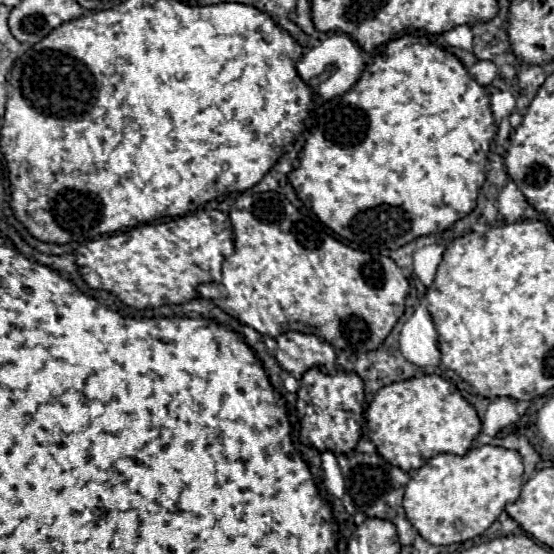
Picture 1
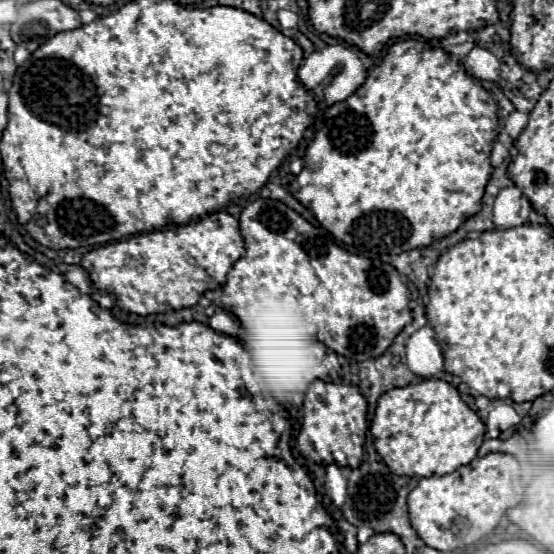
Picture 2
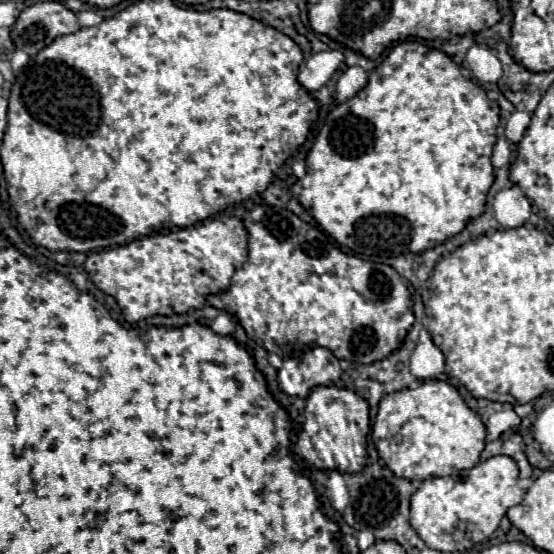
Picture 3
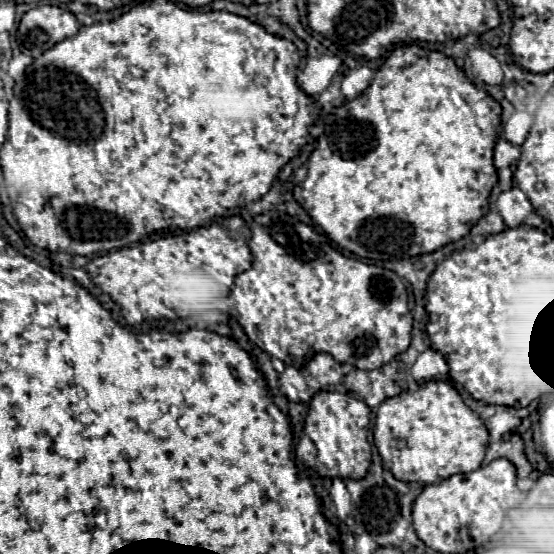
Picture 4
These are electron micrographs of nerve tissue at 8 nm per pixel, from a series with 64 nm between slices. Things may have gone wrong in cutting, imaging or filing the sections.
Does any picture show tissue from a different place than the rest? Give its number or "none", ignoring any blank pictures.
none

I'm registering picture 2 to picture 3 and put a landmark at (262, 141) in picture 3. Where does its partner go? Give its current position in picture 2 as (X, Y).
(262, 141)

